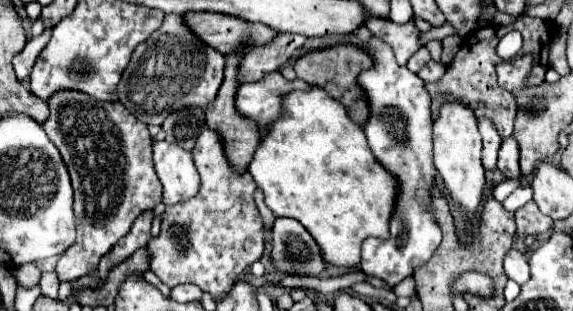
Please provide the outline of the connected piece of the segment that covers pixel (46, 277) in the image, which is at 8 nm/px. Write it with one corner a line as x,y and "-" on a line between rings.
42,273
42,281
40,281
40,287
42,287
42,293
48,293
48,295
54,295
58,293
58,279
56,279
56,273

